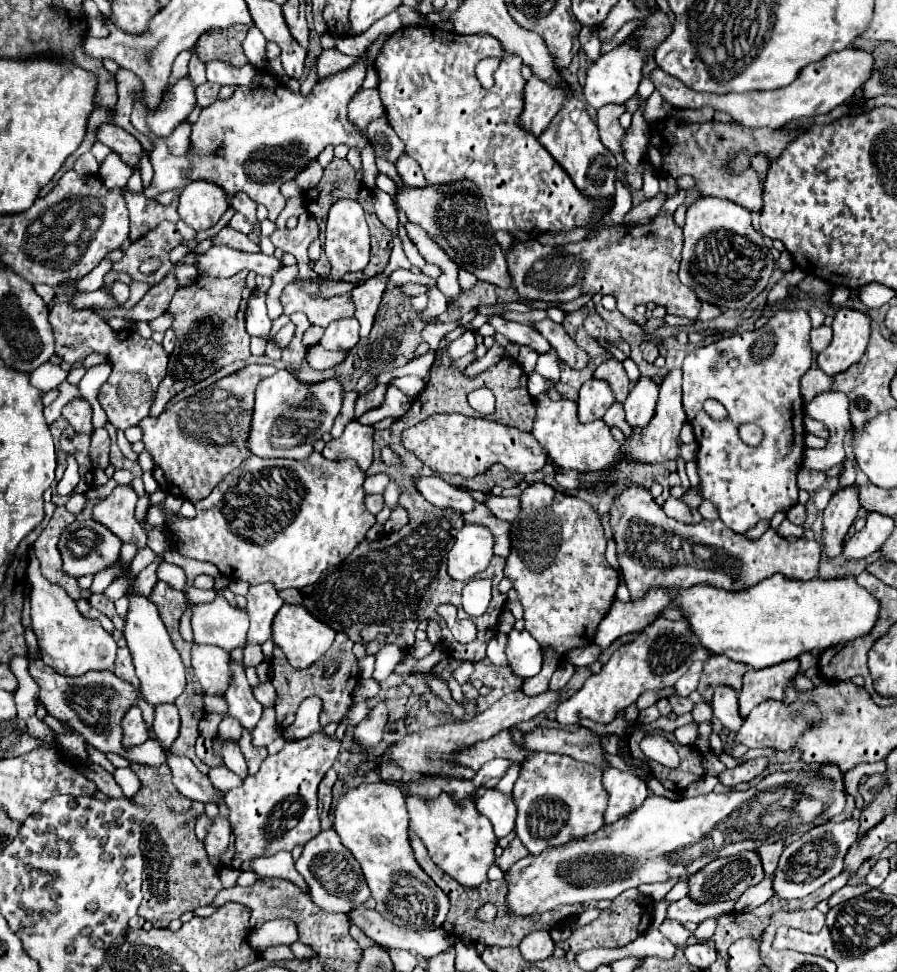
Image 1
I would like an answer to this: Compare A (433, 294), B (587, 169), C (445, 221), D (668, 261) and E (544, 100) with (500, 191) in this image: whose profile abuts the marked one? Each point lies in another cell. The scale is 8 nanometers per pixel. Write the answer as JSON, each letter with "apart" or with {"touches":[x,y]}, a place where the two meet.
{"A":"apart","B":{"touches":[569,175]},"C":{"touches":[478,194]},"D":{"touches":[525,241]},"E":{"touches":[521,113]}}

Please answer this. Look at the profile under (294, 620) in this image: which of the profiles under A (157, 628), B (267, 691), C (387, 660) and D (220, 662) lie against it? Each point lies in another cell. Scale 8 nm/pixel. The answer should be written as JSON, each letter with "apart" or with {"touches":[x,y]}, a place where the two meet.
{"A":"apart","B":"apart","C":"apart","D":"apart"}

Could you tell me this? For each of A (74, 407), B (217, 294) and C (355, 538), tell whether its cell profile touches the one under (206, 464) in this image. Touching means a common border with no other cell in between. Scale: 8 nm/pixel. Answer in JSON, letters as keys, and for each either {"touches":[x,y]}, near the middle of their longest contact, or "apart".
{"A":"apart","B":{"touches":[160,413]},"C":{"touches":[223,478]}}

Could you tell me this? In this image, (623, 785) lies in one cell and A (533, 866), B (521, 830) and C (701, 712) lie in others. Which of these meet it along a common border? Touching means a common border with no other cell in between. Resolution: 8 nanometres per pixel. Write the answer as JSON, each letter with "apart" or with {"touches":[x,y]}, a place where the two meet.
{"A":{"touches":[628,813]},"B":{"touches":[607,797]},"C":"apart"}

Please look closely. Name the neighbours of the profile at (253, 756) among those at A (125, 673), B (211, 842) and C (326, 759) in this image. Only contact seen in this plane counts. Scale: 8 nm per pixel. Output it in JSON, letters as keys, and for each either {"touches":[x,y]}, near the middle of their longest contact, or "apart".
{"A":"apart","B":"apart","C":{"touches":[259,767]}}

